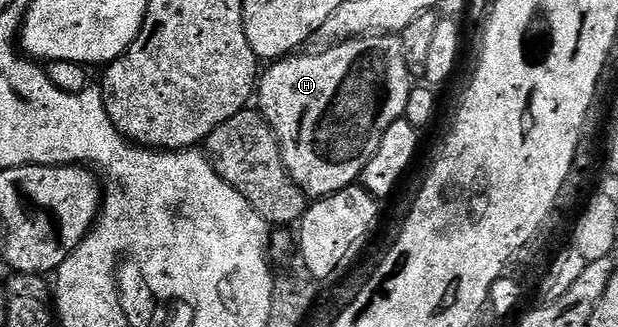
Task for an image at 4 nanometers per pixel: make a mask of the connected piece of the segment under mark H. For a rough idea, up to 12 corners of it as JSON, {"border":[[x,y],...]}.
{"border":[[396,34],[274,61],[255,91],[310,199],[360,179],[415,85]]}

